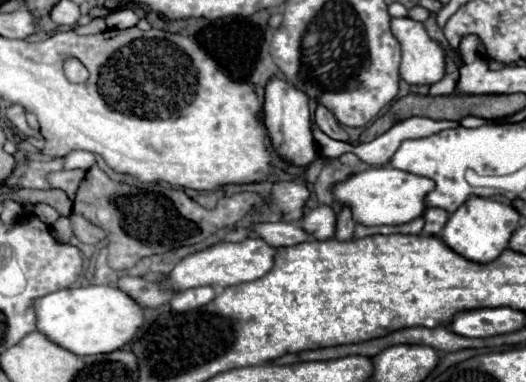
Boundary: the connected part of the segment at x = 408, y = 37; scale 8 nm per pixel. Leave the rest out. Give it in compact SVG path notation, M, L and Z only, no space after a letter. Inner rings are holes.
M394 18L392 34L402 46L400 76L408 84L436 84L446 74L446 50L432 40L422 22Z

